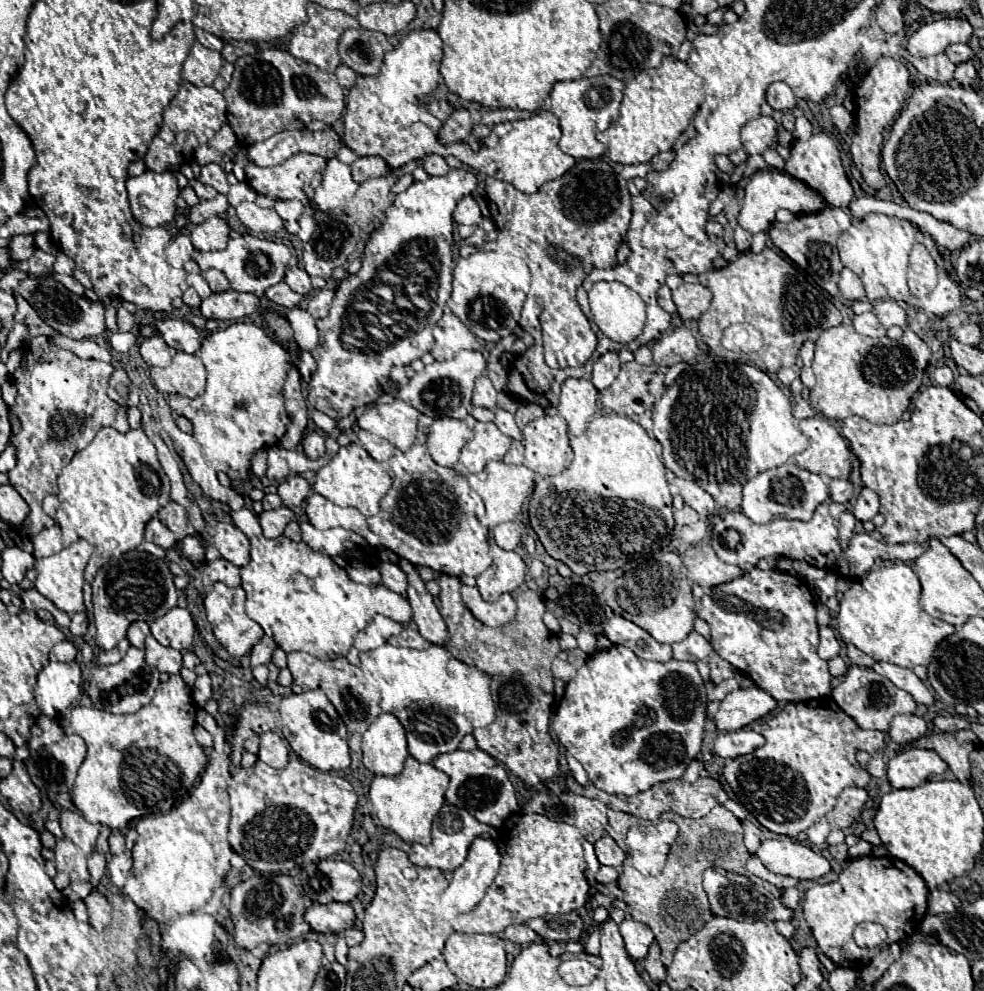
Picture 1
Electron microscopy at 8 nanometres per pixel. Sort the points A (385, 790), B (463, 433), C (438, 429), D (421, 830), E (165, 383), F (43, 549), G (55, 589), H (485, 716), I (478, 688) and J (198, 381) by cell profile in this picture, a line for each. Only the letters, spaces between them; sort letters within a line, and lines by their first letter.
A D
B C
E J
F
G
H I

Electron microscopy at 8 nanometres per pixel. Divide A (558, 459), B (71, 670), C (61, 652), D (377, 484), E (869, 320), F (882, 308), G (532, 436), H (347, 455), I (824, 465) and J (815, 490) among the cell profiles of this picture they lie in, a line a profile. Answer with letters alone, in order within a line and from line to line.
A G
B
C
D H
E
F
I
J

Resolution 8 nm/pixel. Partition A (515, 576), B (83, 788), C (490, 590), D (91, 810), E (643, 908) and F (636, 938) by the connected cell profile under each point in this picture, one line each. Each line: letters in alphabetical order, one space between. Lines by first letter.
A C
B D
E
F

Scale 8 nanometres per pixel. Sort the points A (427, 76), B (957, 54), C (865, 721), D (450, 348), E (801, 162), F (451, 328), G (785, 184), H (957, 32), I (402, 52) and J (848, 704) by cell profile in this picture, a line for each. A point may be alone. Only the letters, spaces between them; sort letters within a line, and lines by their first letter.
A I
B
C J
D F
E
G
H

